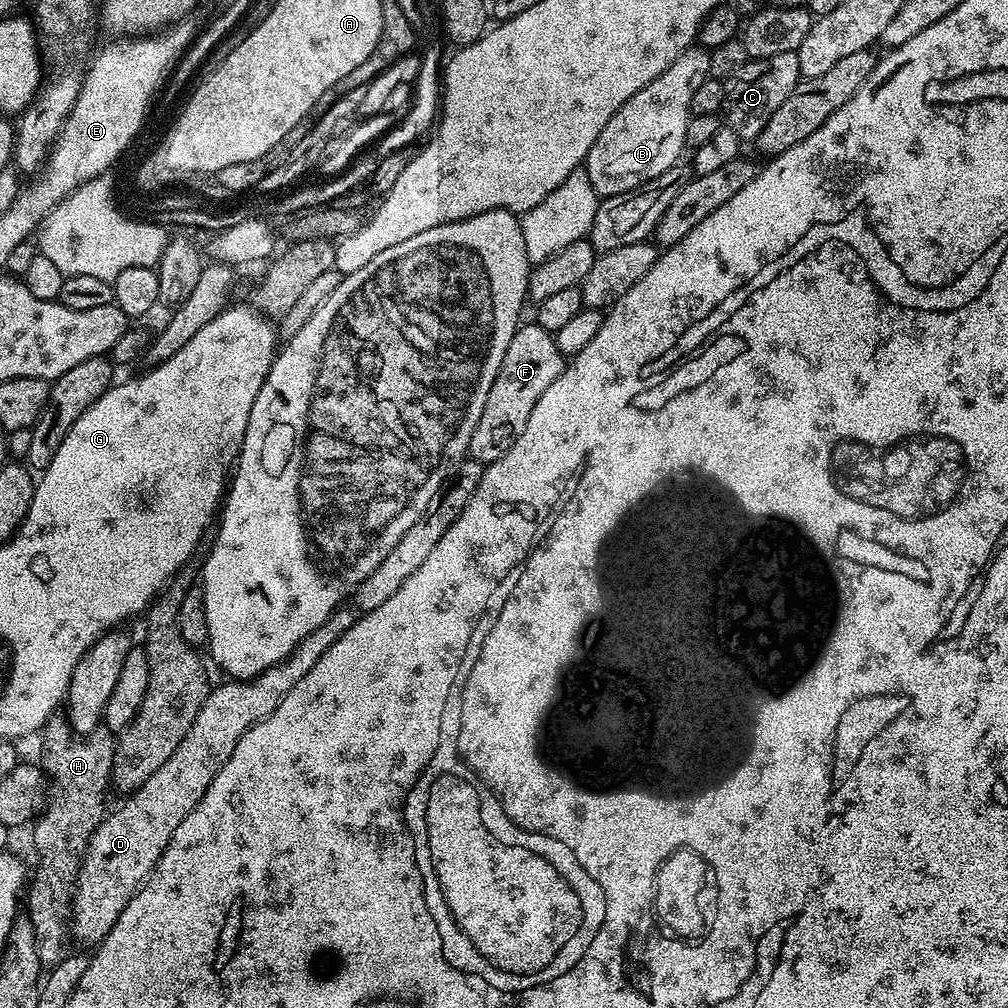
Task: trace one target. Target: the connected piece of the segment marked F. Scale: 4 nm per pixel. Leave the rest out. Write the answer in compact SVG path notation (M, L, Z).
M534 322L521 323L510 338L510 344L506 346L500 369L486 398L479 405L480 417L472 428L467 455L485 466L502 458L509 441L526 426L526 418L530 418L530 410L534 410L546 386L550 386L550 382L554 382L554 378L562 374L564 367L566 358L558 350L553 333Z

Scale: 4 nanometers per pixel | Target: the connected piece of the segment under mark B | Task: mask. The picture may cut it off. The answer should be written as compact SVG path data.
M700 46L690 47L665 72L658 74L654 82L642 86L642 90L638 90L638 94L626 101L616 111L614 118L610 118L606 126L602 126L602 134L598 134L594 146L590 146L586 161L586 171L597 197L623 196L635 192L648 181L658 178L658 174L677 167L679 160L676 159L679 158L680 152L685 151L686 122L693 116L694 93L706 79L709 79L708 52Z

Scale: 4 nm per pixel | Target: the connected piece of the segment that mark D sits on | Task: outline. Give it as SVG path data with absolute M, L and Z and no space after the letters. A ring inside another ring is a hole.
M344 606L333 612L332 617L326 622L322 622L322 626L318 626L318 630L314 630L311 635L307 636L292 651L291 656L287 656L283 662L275 664L261 676L255 676L252 680L229 679L228 684L220 684L217 688L215 685L209 691L206 702L202 702L202 706L194 718L194 726L190 726L190 734L186 734L186 738L182 738L182 746L178 746L178 750L174 750L174 754L170 754L170 758L166 758L166 762L162 762L162 766L158 766L158 770L154 770L154 774L150 774L150 778L146 778L146 782L141 788L137 788L125 799L128 801L117 812L109 811L105 815L104 821L90 838L88 849L84 851L84 860L80 864L80 877L76 879L76 895L72 897L70 923L72 935L77 941L80 939L84 944L96 946L106 934L110 934L114 922L118 922L118 918L130 902L130 898L134 898L136 891L152 875L170 838L174 838L174 830L178 830L178 826L182 826L186 814L190 814L190 810L194 810L198 806L198 802L202 802L202 796L214 782L218 770L222 770L222 766L230 758L230 754L234 754L234 746L238 746L242 734L246 734L246 730L253 728L259 720L268 717L278 706L278 702L282 702L282 698L286 698L286 694L290 694L290 690L294 690L294 686L298 686L298 682L302 682L302 678L306 678L306 674L310 674L310 670L314 670L314 666L318 666L318 658L322 658L322 654L326 654L326 650L330 650L346 634L346 630L350 630L350 626L356 623L357 613L351 607L349 608Z

